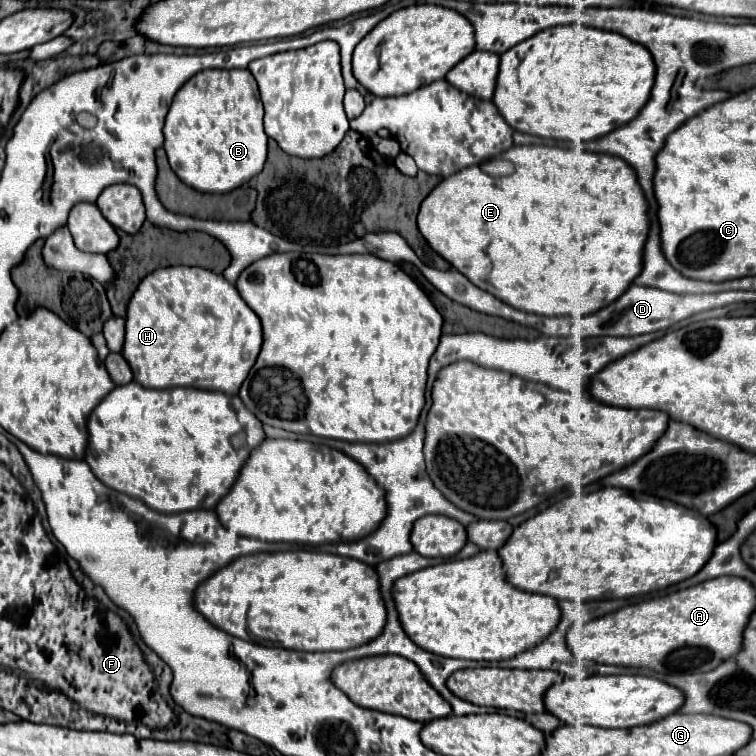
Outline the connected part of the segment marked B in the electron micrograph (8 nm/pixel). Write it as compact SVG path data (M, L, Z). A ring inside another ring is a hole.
M204 69L188 79L170 105L164 125L164 149L172 171L204 193L228 193L254 175L266 161L268 137L262 127L262 103L248 69Z

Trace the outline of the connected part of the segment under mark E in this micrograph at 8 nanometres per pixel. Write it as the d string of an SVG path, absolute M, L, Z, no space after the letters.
M516 145L504 151L504 159L508 159L514 165L512 175L504 177L492 177L484 173L478 165L466 167L456 171L454 175L442 179L430 195L422 201L418 211L418 231L428 241L428 245L444 257L454 269L458 269L462 275L466 275L476 287L488 291L490 295L498 297L500 301L512 305L514 309L536 313L536 315L570 315L570 317L584 317L590 313L596 313L598 307L606 307L612 303L612 299L618 299L636 279L642 267L640 251L644 249L644 239L648 235L648 217L646 217L646 199L642 195L642 189L638 185L636 173L628 163L622 159L616 159L612 155L600 155L600 153L588 153L578 149L560 149L560 147L546 147L546 145Z

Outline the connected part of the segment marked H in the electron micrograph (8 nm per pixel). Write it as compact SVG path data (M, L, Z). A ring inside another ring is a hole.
M166 267L148 273L126 311L126 341L122 355L128 361L134 381L154 389L166 387L200 387L208 391L222 391L226 395L236 395L242 381L246 379L250 367L254 365L262 347L262 327L256 313L240 299L234 285L230 285L222 275L216 275L200 267Z

